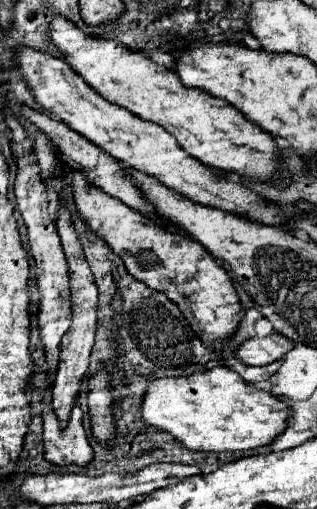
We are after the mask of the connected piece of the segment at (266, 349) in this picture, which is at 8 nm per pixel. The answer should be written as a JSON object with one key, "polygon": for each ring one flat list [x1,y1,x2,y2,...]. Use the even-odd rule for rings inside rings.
{"polygon":[[272,332,264,338,248,338,234,350,234,358,250,366,266,366,274,360,280,360,288,350,294,348,294,342,278,332]]}

